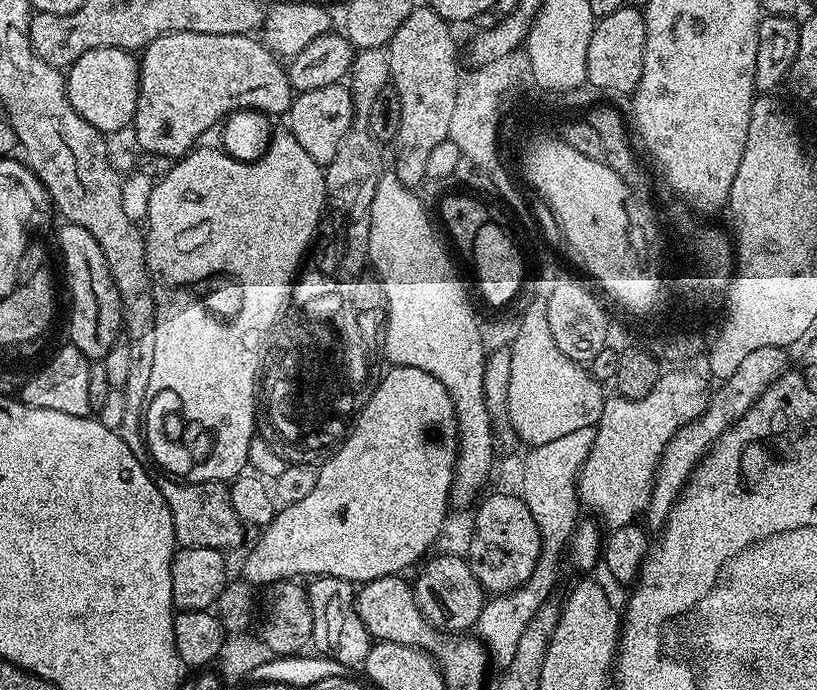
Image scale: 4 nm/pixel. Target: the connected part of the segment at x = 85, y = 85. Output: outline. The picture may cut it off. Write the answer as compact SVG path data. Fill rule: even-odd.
M122 48L90 50L78 58L66 72L66 87L70 106L99 132L109 134L131 125L136 117L136 103L140 93L138 60Z

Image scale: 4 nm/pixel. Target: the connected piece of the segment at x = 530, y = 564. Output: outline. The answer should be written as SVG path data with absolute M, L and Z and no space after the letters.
M496 492L488 497L485 495L475 512L472 541L469 542L466 552L469 568L485 593L513 592L526 582L526 578L530 578L530 574L534 574L534 566L538 562L540 535L534 522L534 514L530 514L519 495L507 496L504 492Z

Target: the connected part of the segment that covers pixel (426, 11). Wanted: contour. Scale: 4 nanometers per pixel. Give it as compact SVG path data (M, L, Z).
M417 6L386 46L392 75L390 84L401 99L401 122L394 141L394 174L411 189L425 179L426 161L434 146L448 139L450 116L462 77L462 69L456 65L456 40L448 28L451 28L449 21L443 20L433 8Z

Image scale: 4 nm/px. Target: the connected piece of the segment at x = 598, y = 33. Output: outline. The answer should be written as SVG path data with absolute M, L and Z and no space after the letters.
M626 6L607 18L597 20L590 34L590 46L586 49L586 74L588 84L597 87L602 94L617 92L627 97L636 91L642 78L642 58L646 54L646 22L638 7Z

